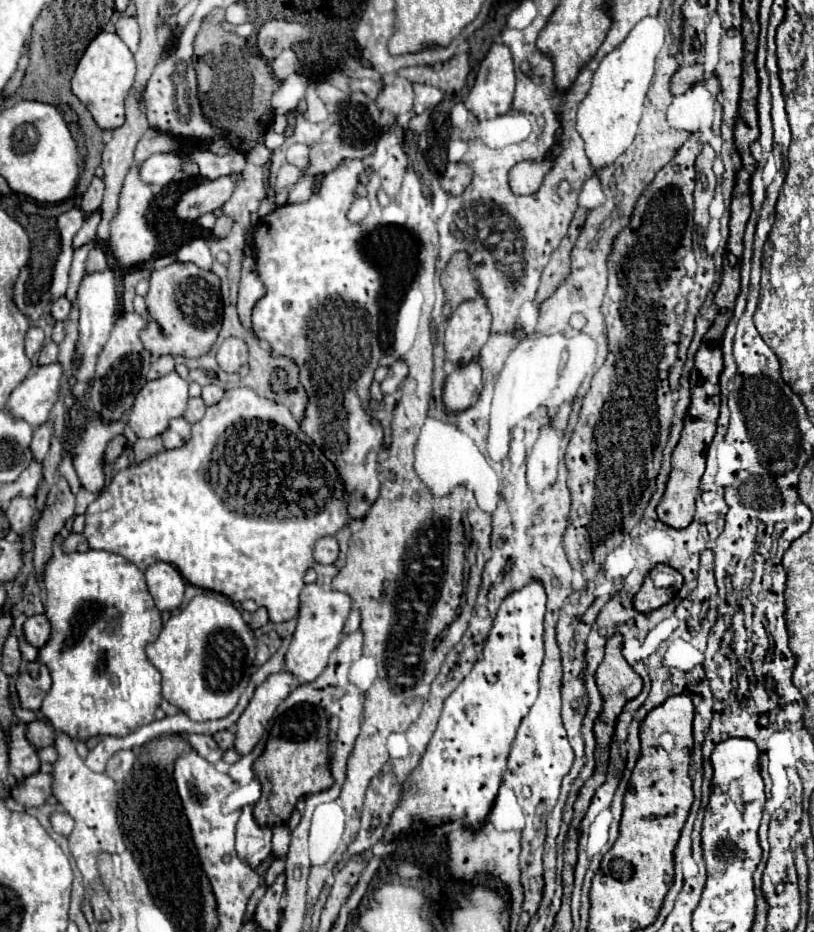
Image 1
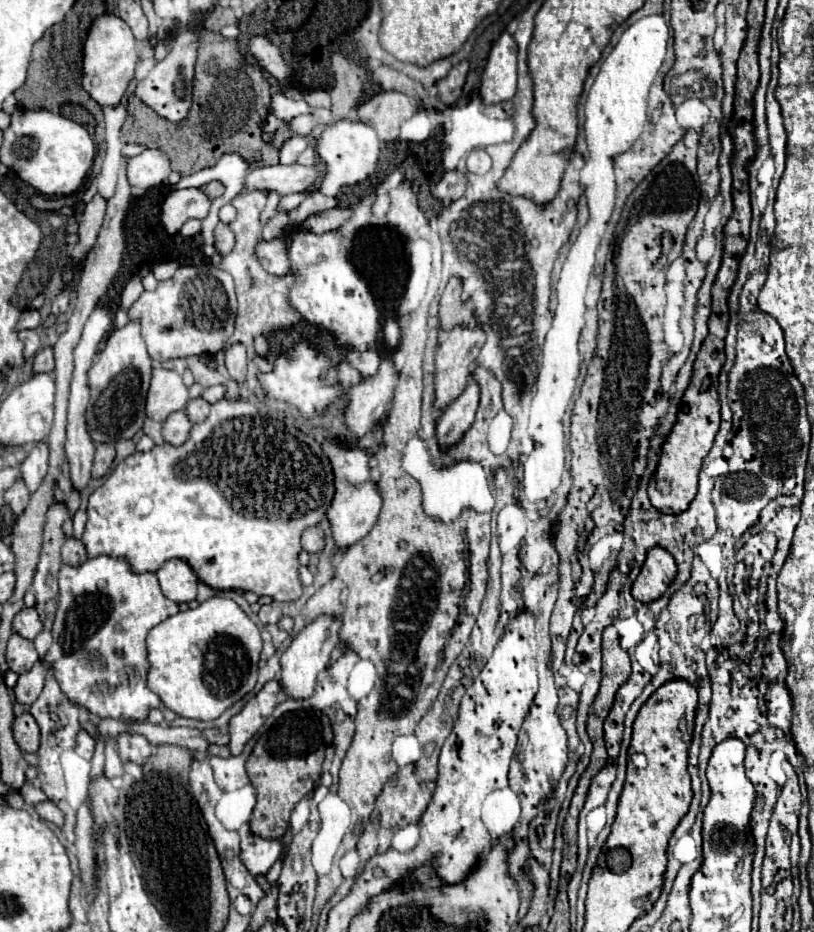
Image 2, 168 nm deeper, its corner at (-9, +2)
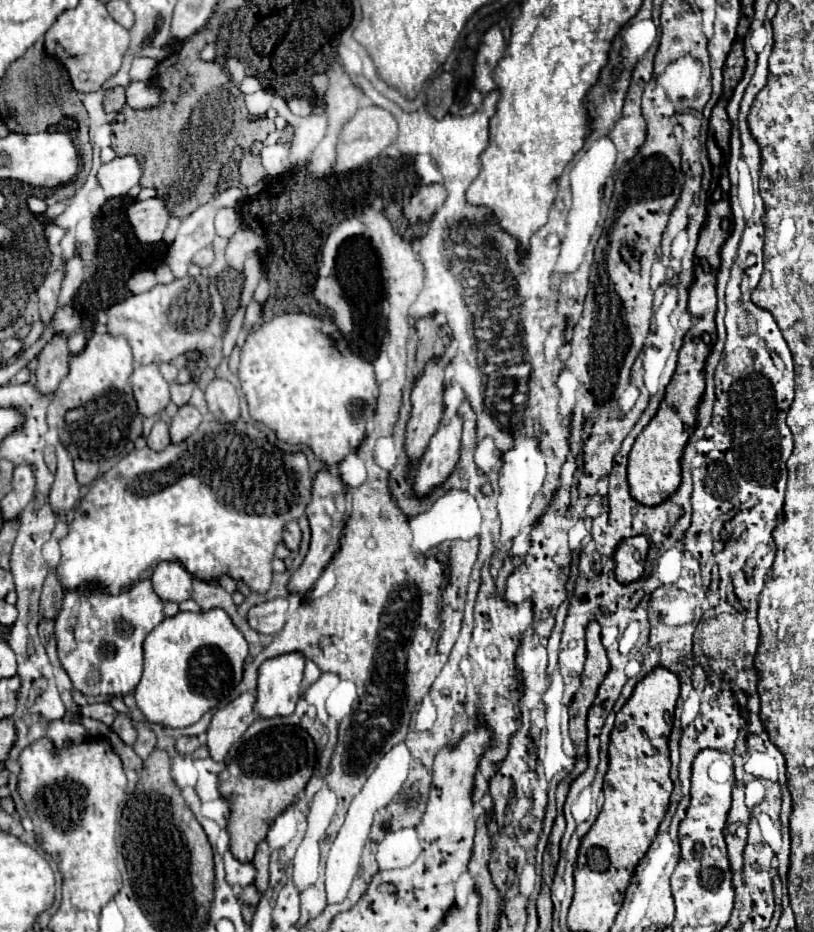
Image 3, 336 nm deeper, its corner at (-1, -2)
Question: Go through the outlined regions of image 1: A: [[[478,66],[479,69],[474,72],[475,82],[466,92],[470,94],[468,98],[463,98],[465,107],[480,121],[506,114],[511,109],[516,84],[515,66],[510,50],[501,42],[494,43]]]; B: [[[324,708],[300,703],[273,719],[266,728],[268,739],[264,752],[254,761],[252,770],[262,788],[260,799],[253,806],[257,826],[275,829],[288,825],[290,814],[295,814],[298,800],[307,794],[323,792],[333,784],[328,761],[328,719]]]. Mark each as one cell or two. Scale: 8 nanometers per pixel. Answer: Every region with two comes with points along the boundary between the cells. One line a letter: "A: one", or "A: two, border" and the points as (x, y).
A: one
B: one

